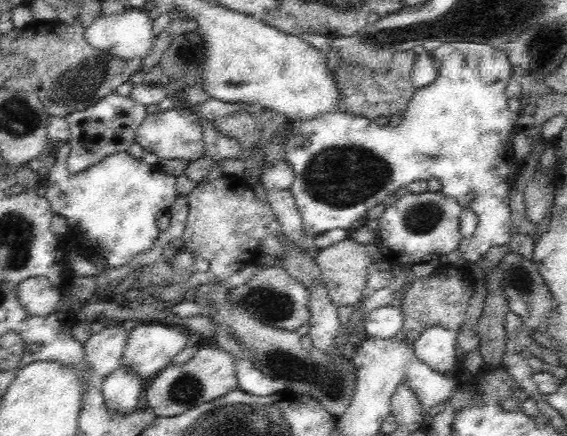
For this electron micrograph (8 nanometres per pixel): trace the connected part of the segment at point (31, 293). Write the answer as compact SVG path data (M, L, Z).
M33 276L22 280L17 289L18 301L29 315L47 318L56 312L61 300L57 285L49 282L45 276Z

